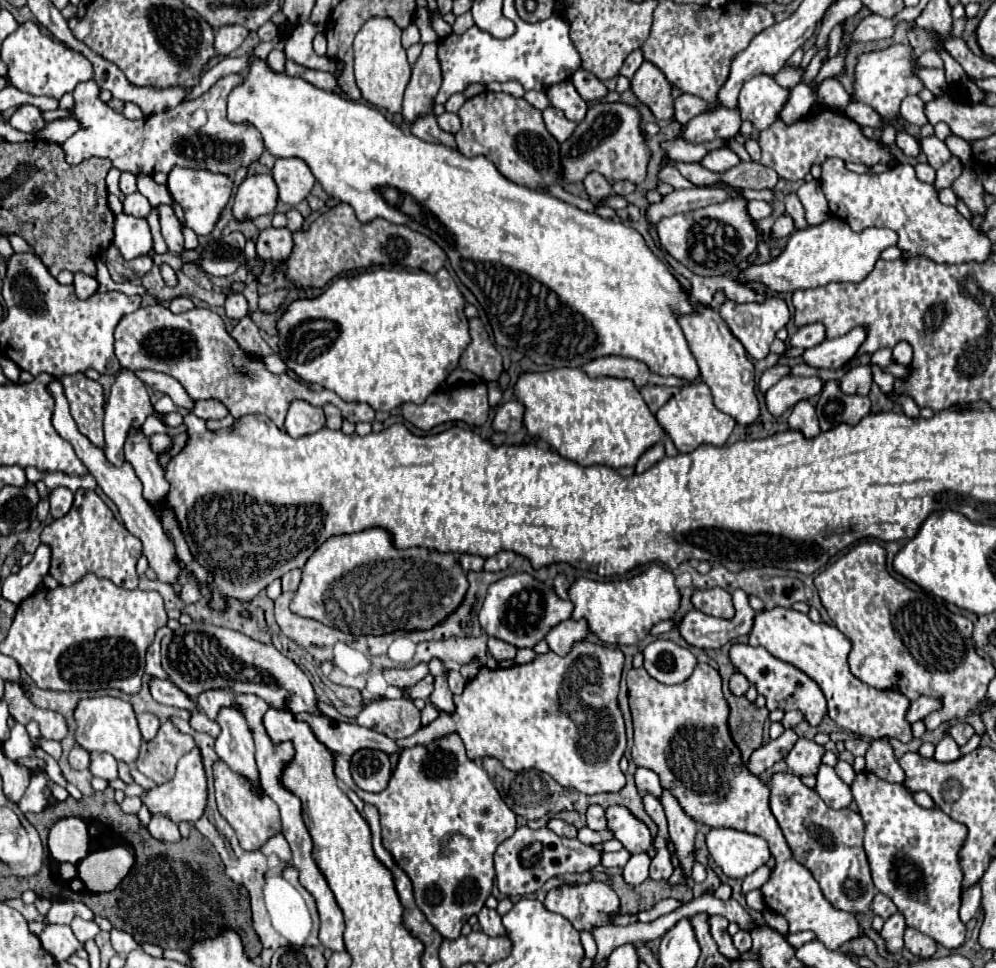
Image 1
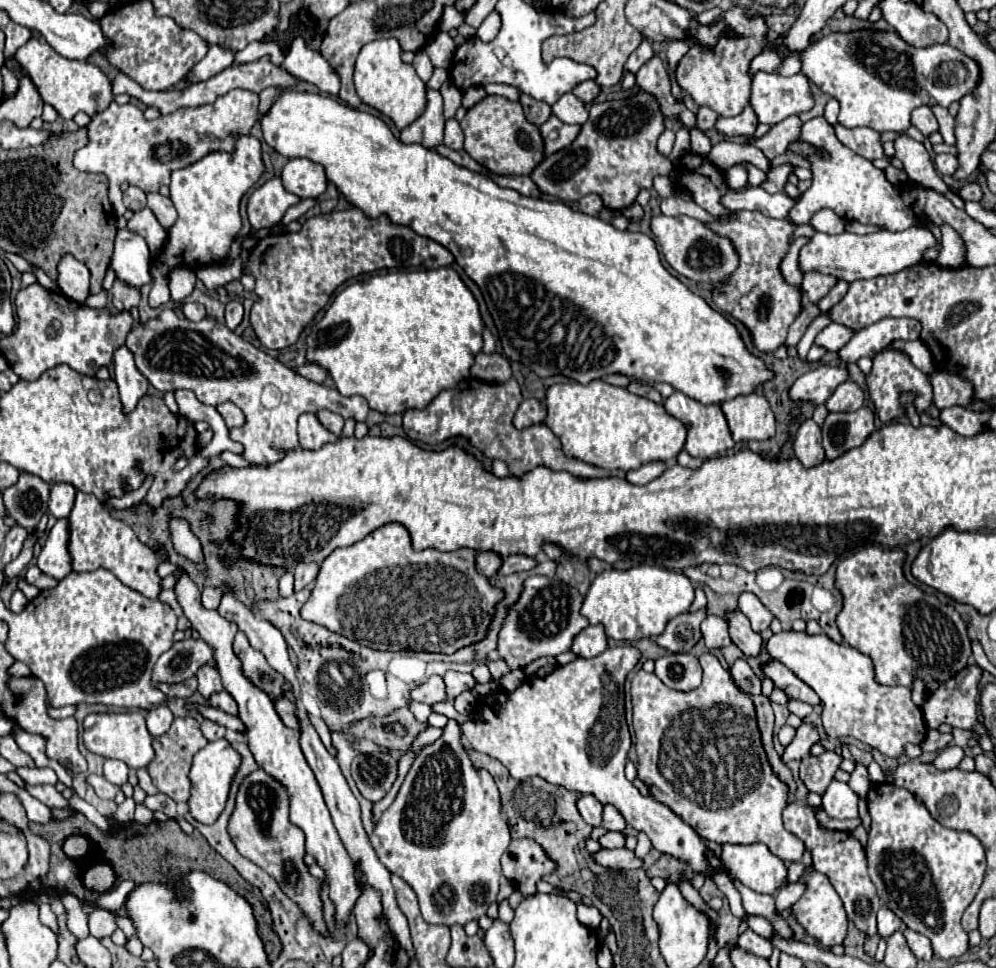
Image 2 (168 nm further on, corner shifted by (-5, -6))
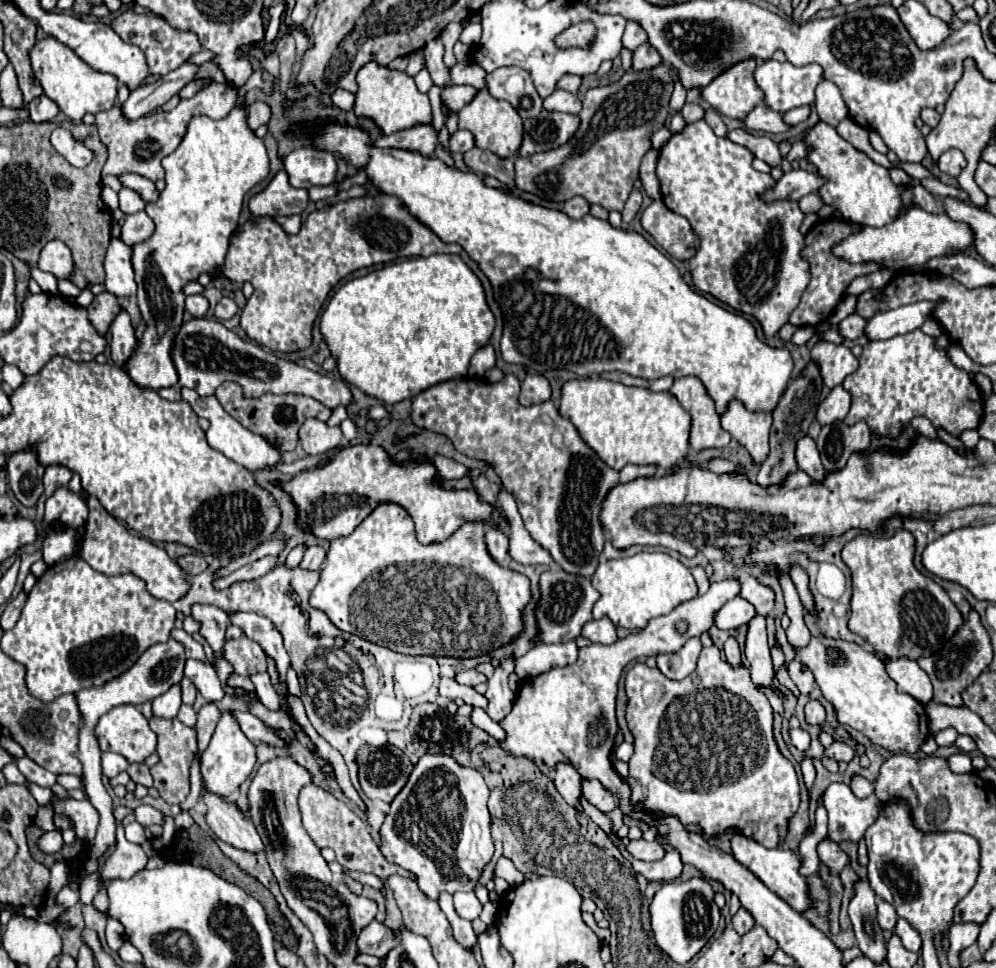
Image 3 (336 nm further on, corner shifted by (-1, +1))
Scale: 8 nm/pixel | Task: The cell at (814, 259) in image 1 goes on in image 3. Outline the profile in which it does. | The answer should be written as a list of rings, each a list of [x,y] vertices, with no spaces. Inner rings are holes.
[[[916,206],[916,208],[910,208],[906,216],[898,218],[886,226],[880,226],[880,228],[864,226],[862,232],[848,236],[838,246],[834,246],[834,254],[848,262],[872,260],[884,268],[902,270],[908,266],[920,266],[936,256],[964,252],[968,246],[972,246],[972,242],[974,242],[974,232],[968,224],[954,222],[946,212],[930,214],[930,212],[922,210],[920,206]]]

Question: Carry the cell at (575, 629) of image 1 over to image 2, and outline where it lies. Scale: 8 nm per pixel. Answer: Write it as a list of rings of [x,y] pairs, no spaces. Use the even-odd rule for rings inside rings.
[[[590,625],[584,631],[580,631],[580,635],[576,635],[570,651],[576,657],[596,657],[608,647],[606,641],[608,639],[604,635],[604,627],[602,625]]]

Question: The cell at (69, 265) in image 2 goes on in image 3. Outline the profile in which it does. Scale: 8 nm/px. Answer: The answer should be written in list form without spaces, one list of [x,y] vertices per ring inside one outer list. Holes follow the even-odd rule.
[[[50,240],[42,252],[40,252],[40,260],[36,264],[40,270],[54,274],[56,278],[70,278],[72,270],[74,270],[74,262],[72,262],[72,254],[70,248],[60,242],[60,240]]]

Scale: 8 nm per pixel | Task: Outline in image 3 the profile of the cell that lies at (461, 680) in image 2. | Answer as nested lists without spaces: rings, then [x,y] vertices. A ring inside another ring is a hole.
[[[476,670],[462,672],[462,674],[456,676],[456,680],[458,680],[460,684],[468,684],[468,686],[478,686],[478,684],[482,684],[482,682],[488,682],[488,678],[486,678],[484,674],[476,672]]]

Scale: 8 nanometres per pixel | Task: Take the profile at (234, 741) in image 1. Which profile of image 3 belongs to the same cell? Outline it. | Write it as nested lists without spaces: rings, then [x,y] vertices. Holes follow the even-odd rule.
[[[188,658],[186,660],[186,666],[184,666],[184,676],[194,682],[194,686],[198,688],[198,692],[208,702],[216,702],[216,700],[220,700],[224,696],[222,682],[220,682],[216,670],[210,664]]]

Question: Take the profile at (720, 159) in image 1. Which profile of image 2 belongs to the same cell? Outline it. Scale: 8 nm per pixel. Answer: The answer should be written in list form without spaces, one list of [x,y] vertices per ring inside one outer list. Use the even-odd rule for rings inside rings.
[[[742,161],[742,163],[738,163],[740,167],[744,167],[746,171],[748,171],[748,183],[752,185],[752,187],[758,187],[764,179],[766,179],[766,173],[764,171],[760,171],[758,167],[754,167],[752,163],[748,163],[748,161]]]

